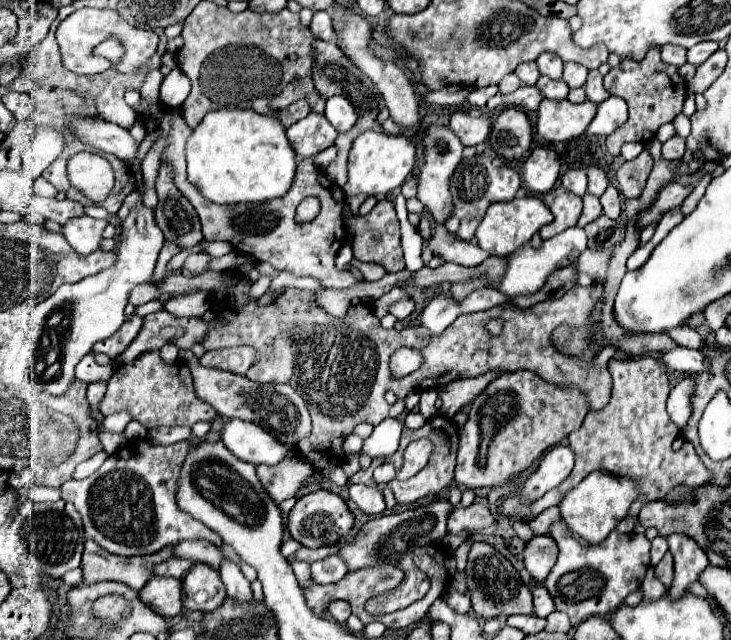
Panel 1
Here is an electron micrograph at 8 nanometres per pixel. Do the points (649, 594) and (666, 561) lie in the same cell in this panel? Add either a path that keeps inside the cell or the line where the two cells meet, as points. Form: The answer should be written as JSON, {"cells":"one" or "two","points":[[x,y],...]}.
{"cells":"two","points":[[654,567],[655,576],[657,576],[657,578],[666,586],[666,589]]}

